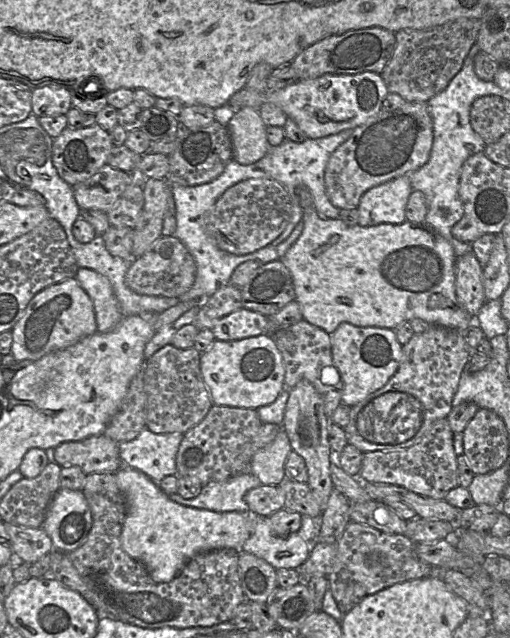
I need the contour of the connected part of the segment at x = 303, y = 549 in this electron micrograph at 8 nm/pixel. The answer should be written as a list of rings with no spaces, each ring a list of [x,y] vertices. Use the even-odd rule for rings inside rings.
[[[253,516],[253,532],[240,552],[254,554],[275,569],[298,569],[309,557],[310,546],[298,532],[286,537],[276,536],[268,518]]]

